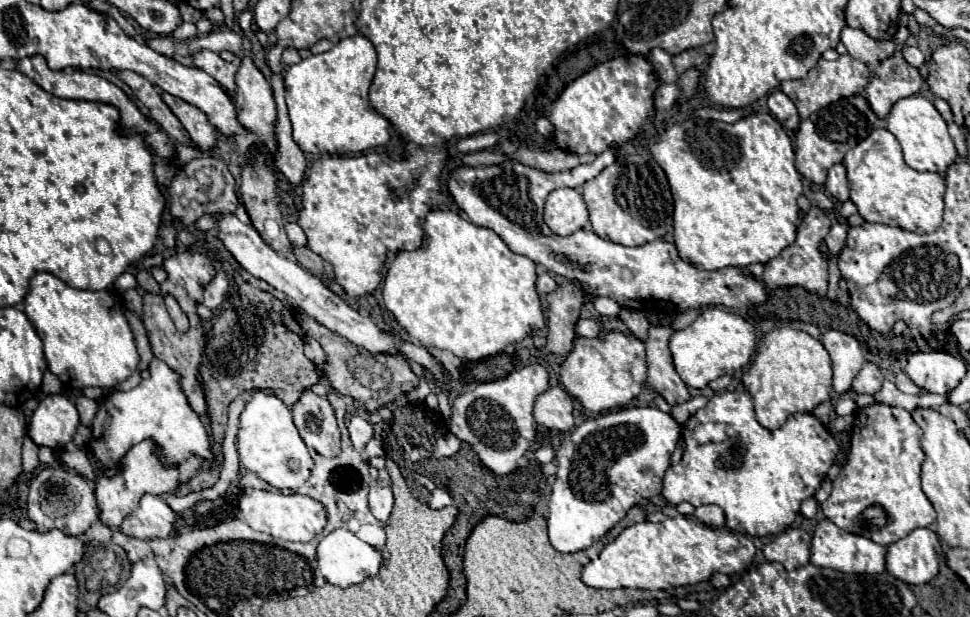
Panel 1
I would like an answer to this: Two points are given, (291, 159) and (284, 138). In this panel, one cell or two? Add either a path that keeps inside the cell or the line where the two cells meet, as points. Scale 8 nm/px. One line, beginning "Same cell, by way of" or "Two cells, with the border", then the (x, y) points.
Same cell, by way of (287, 150)

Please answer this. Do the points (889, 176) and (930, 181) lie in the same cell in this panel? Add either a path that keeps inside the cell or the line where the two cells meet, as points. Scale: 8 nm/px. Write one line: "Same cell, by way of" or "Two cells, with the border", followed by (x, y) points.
Same cell, by way of (922, 186)

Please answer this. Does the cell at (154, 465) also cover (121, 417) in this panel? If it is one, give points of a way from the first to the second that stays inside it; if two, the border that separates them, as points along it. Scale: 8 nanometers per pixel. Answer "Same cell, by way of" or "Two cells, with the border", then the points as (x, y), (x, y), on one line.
Two cells, with the border (120, 464), (120, 458), (123, 458), (124, 454), (132, 446), (151, 438), (156, 443), (157, 451), (161, 453), (163, 459), (168, 464), (178, 465)

